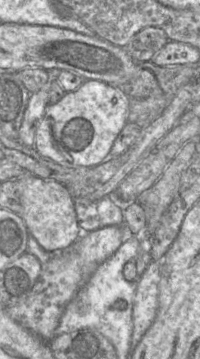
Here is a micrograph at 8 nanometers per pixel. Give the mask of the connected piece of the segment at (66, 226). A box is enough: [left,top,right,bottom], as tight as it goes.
[18,173,81,252]

